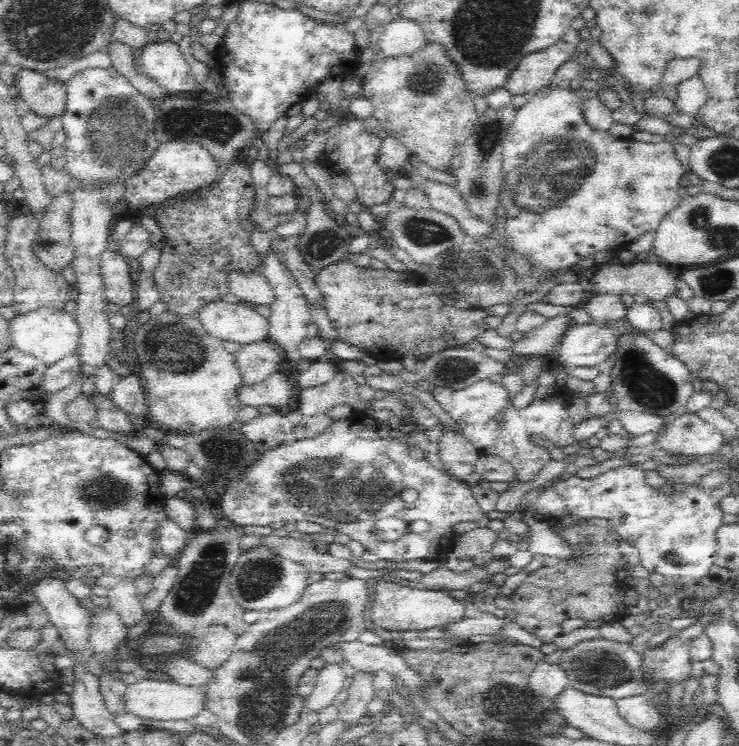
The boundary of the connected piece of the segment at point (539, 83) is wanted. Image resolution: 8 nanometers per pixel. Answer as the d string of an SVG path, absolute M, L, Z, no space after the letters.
M571 27L554 46L525 56L512 70L503 88L512 96L526 96L548 86L560 66L573 59L581 41L579 32Z

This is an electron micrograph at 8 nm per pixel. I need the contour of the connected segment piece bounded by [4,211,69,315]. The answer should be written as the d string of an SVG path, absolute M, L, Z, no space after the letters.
M36 213L20 214L10 219L10 228L6 238L4 255L12 267L15 276L13 303L16 314L21 315L27 310L35 309L40 305L54 305L64 307L68 300L68 284L60 274L54 274L44 264L38 262L29 248L34 242L39 229L39 220Z

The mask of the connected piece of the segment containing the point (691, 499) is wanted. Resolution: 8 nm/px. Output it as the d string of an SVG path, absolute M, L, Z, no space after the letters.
M634 466L612 469L589 480L571 477L562 480L555 486L558 495L564 500L568 513L575 519L604 518L613 527L613 532L619 534L621 539L630 543L640 553L639 565L651 574L660 574L666 577L683 580L697 579L709 574L715 568L719 541L718 530L723 526L720 506L716 505L712 494L707 490L698 490L698 484L686 485L680 496L673 493L671 496L659 494L652 490L644 481L643 471Z

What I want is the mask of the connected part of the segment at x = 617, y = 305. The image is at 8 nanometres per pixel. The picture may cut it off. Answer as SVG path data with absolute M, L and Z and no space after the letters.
M595 296L582 307L592 324L602 326L608 326L609 322L624 320L627 314L627 308L620 296Z

